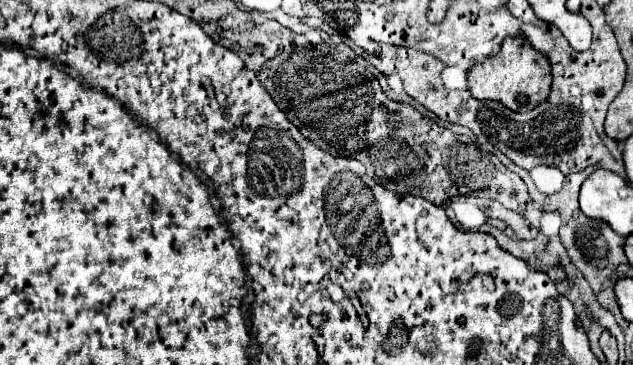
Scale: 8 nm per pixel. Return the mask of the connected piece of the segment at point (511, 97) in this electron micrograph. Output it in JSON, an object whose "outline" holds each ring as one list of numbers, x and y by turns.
{"outline":[[509,37,503,41,499,55,475,63,467,77,469,91,481,101,499,101,511,111,531,111,551,91,551,65,545,55,533,49,527,37]]}

